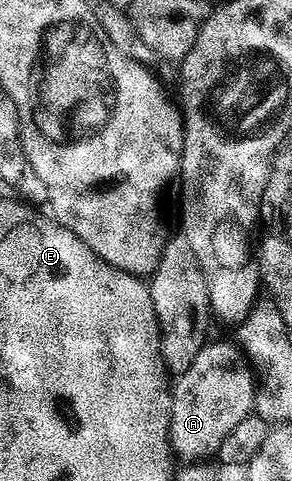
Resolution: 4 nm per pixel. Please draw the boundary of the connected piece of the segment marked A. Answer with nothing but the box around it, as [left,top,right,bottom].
[168,341,258,460]

